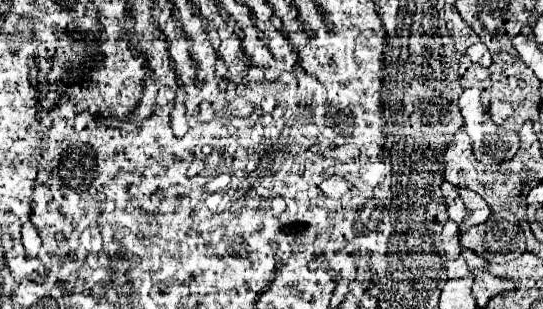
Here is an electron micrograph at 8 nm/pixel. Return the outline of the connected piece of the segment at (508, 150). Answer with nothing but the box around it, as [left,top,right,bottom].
[459,87,519,165]

